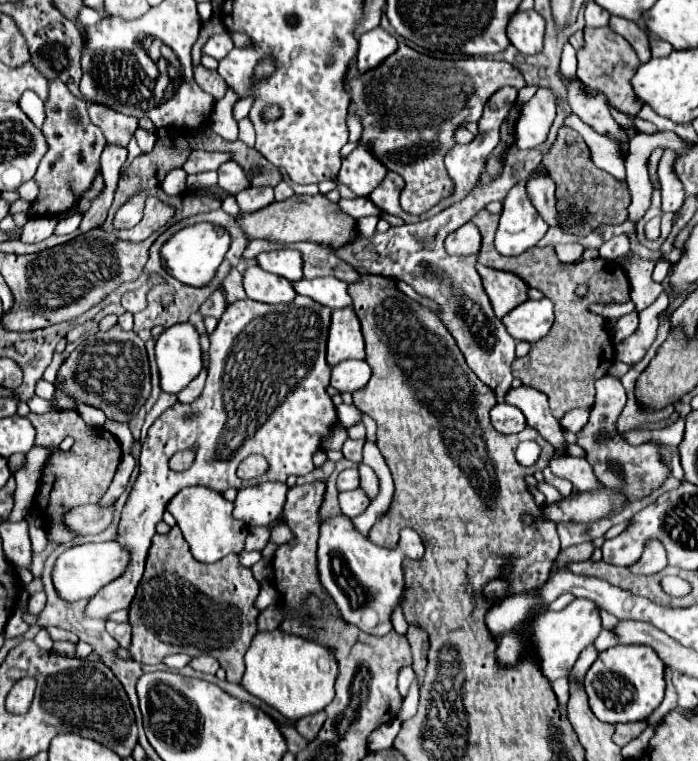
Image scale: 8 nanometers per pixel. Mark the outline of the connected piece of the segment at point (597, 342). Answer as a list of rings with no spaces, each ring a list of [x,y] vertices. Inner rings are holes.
[[[480,210],[472,218],[472,222],[478,226],[482,234],[482,248],[478,254],[480,264],[520,276],[530,288],[538,288],[540,292],[544,292],[546,298],[554,302],[556,322],[552,330],[540,342],[534,342],[524,358],[516,358],[512,362],[512,376],[520,378],[524,386],[544,392],[548,396],[550,412],[558,420],[568,410],[592,408],[594,380],[608,374],[608,368],[614,362],[614,344],[606,330],[606,322],[600,316],[590,314],[588,306],[592,302],[626,302],[631,299],[630,285],[626,274],[620,270],[620,264],[596,258],[574,266],[562,266],[552,246],[546,248],[534,246],[516,258],[506,258],[494,248],[494,232],[498,216],[490,214],[488,210]],[[580,284],[588,284],[588,294],[584,298],[578,298],[574,294],[576,286]]]

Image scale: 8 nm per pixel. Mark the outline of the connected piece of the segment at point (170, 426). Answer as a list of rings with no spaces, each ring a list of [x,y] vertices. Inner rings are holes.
[[[296,296],[288,304],[264,304],[254,300],[238,300],[226,308],[222,314],[218,328],[210,334],[210,372],[206,378],[206,388],[202,396],[194,404],[176,402],[168,408],[148,430],[148,436],[142,444],[142,452],[138,458],[140,474],[130,490],[130,496],[122,508],[122,518],[118,524],[116,542],[130,552],[130,564],[124,574],[104,586],[86,606],[86,614],[94,618],[106,618],[108,614],[128,608],[136,586],[142,578],[148,548],[152,544],[152,536],[156,534],[156,524],[162,520],[168,500],[186,486],[206,486],[216,492],[224,492],[228,488],[246,488],[260,484],[264,480],[286,482],[290,474],[302,476],[314,470],[312,456],[322,450],[322,444],[332,436],[334,426],[338,424],[336,406],[328,396],[326,388],[330,384],[330,366],[326,362],[326,340],[330,328],[330,308],[314,302],[308,296]],[[198,442],[196,460],[186,472],[172,472],[168,468],[168,460],[172,454],[190,448]],[[250,454],[266,456],[270,470],[254,480],[240,480],[236,476],[238,464]]]

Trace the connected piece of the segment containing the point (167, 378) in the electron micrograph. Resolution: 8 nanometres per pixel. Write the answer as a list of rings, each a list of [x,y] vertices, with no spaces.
[[[190,322],[176,324],[156,340],[156,364],[160,372],[160,390],[178,394],[202,370],[200,334]]]

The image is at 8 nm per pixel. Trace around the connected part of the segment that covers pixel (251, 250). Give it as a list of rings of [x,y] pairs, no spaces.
[[[252,240],[250,246],[244,252],[244,258],[256,258],[260,252],[268,250],[268,246],[272,246],[272,242],[268,242],[268,240]]]

